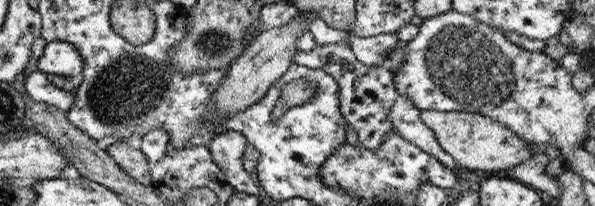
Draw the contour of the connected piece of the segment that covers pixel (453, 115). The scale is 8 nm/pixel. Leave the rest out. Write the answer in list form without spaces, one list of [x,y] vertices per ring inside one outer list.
[[[421,111],[420,119],[435,134],[441,149],[458,163],[459,167],[487,174],[503,174],[515,165],[531,159],[531,146],[519,138],[512,130],[494,118],[471,112]]]

